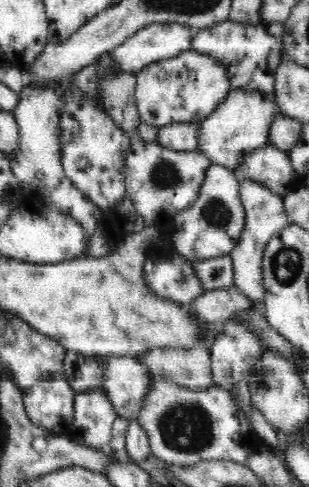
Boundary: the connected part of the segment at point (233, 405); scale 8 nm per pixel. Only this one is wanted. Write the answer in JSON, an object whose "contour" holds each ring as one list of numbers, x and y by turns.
{"contour":[[156,378,148,386,138,415,135,420,149,437,151,455,167,464,187,468,199,460,229,460,245,465,251,453,261,450,245,440,245,434,254,431,252,421,242,414,230,390,213,386,192,391]]}

